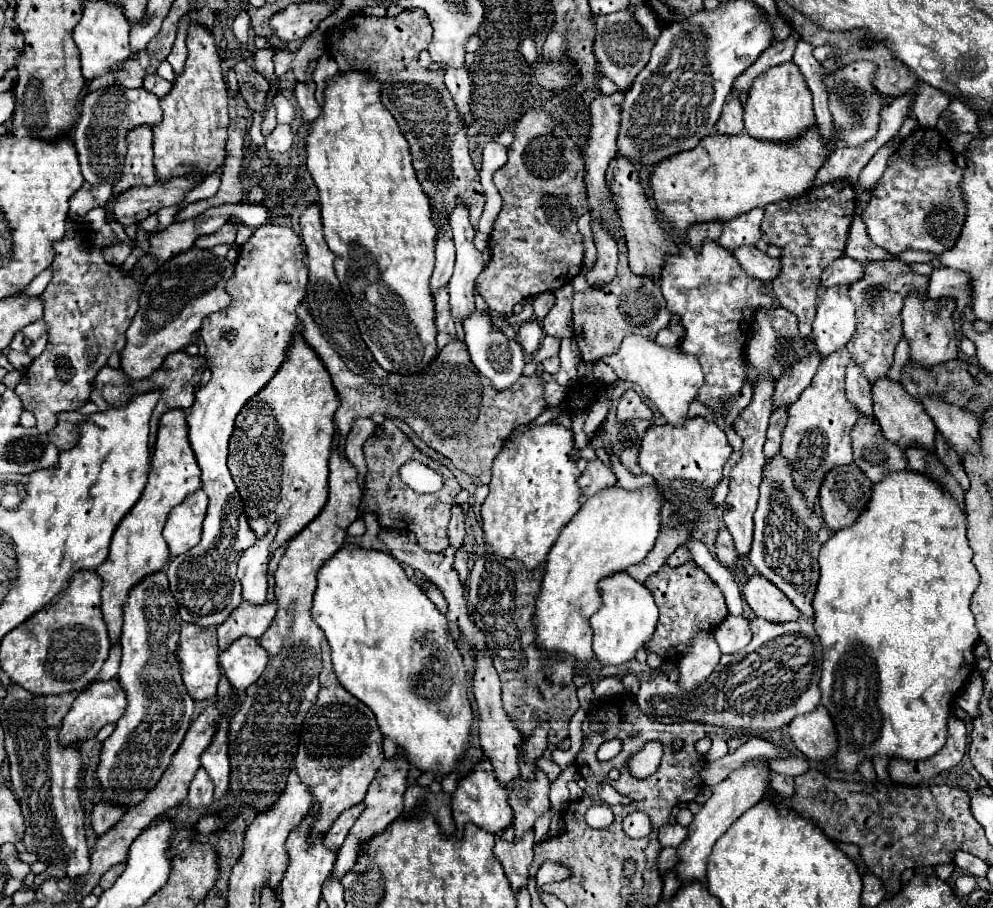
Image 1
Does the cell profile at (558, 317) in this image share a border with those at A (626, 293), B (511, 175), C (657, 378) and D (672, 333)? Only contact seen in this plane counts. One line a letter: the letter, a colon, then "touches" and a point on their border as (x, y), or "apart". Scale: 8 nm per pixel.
A: touches (572, 315)
B: touches (561, 286)
C: apart
D: apart

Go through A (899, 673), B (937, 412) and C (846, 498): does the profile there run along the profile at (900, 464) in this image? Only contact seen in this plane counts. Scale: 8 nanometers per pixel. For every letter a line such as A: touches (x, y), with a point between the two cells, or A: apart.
A: touches (890, 474)
B: apart
C: touches (863, 472)

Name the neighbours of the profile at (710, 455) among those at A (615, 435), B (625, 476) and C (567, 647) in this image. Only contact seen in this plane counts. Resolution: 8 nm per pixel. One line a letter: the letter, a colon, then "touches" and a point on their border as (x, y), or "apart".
A: touches (641, 443)
B: touches (650, 475)
C: touches (660, 490)

